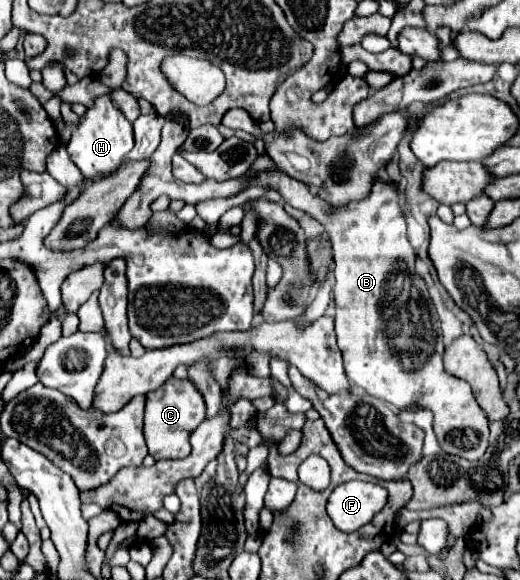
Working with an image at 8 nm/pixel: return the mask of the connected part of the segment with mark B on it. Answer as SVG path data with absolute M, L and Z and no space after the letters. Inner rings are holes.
M167 120L163 126L163 136L161 136L161 144L157 148L157 152L151 156L151 168L147 170L147 174L143 176L139 190L135 190L135 194L131 194L123 208L121 208L121 224L131 226L131 228L139 228L141 224L149 222L151 218L151 202L161 196L167 194L169 198L181 198L189 204L207 200L207 198L227 198L233 196L249 186L271 186L273 190L277 190L283 200L287 204L291 204L293 208L301 208L307 214L311 214L315 220L319 220L321 224L325 224L325 236L331 240L331 248L333 248L333 258L335 258L335 288L333 288L333 300L335 300L335 334L337 334L337 346L343 354L343 364L345 364L345 374L351 380L351 384L357 384L359 388L363 388L367 394L375 396L375 398L383 398L389 404L393 404L397 410L415 404L419 408L429 408L435 414L433 420L433 430L437 434L437 440L441 444L441 448L447 454L453 456L463 456L465 460L479 460L479 456L483 456L483 452L487 450L489 444L489 422L485 412L479 408L479 404L475 402L471 388L447 374L443 370L443 336L441 336L441 326L439 326L439 316L435 306L431 304L431 300L427 300L423 296L423 292L427 292L427 286L423 282L421 276L415 274L415 252L411 248L411 244L407 242L407 234L405 234L405 218L399 216L399 200L397 200L397 188L377 180L373 184L371 194L361 200L361 202L349 202L345 208L333 210L329 206L325 206L319 198L313 196L313 192L309 190L309 186L291 180L285 172L261 172L257 176L241 176L239 180L229 180L229 182L215 182L215 180L207 180L199 186L191 186L191 184L183 184L179 180L173 178L171 174L171 164L167 164L167 160L173 158L173 154L177 152L177 148L185 142L187 138L187 130L183 126L183 122L179 120ZM403 344L419 344L419 350L415 354L405 354L403 352Z

